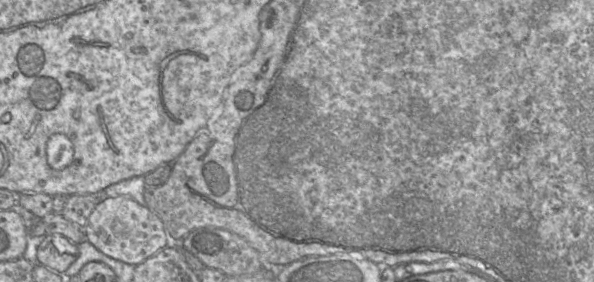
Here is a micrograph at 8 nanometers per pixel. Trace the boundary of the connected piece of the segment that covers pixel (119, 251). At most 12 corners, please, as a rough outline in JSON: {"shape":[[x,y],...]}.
{"shape":[[130,197],[103,198],[84,237],[134,266],[171,244]]}

